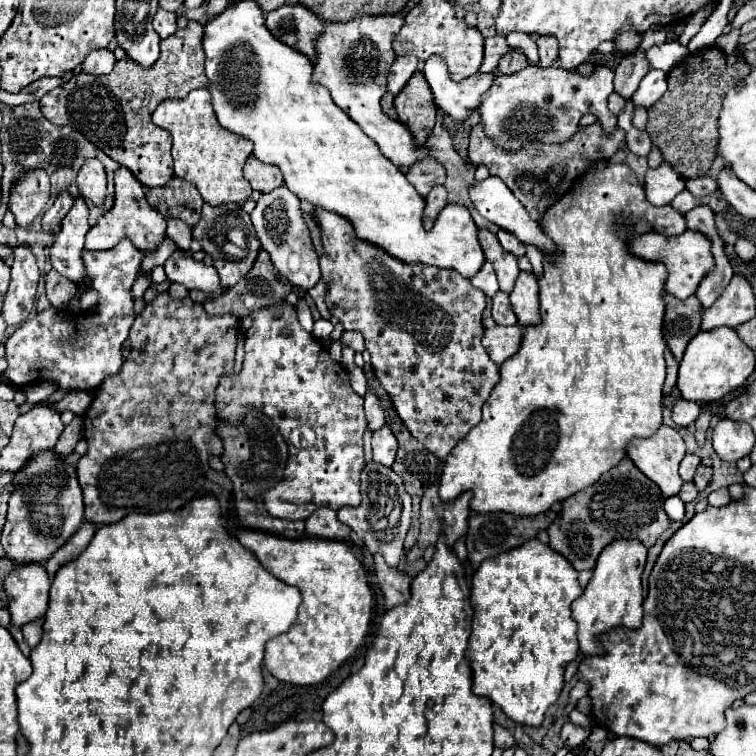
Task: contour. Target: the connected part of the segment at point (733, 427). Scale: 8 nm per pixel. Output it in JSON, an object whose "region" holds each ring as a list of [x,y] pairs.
{"region":[[[723,418],[713,428],[713,448],[725,462],[737,462],[749,456],[755,446],[755,434],[749,424]]]}

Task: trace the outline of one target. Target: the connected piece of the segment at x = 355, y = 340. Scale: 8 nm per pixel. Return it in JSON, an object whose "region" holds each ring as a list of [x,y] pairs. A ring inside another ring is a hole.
{"region":[[[343,332],[343,334],[341,334],[341,344],[353,348],[355,352],[363,352],[363,350],[365,350],[363,334],[359,334],[359,332]]]}

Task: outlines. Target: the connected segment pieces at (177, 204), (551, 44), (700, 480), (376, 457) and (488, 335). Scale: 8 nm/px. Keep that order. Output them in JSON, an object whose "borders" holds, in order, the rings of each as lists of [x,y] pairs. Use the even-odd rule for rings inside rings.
{"borders":[[[[173,176],[167,186],[147,188],[147,202],[163,216],[181,218],[189,226],[197,224],[201,218],[201,194],[195,190],[195,186],[179,176]]],[[[549,34],[547,36],[541,36],[537,40],[537,46],[539,46],[539,66],[551,66],[555,60],[557,60],[557,48],[559,44],[555,42],[555,38],[551,38]]],[[[699,466],[699,468],[697,468],[693,482],[695,486],[697,486],[697,490],[699,490],[699,492],[703,492],[703,490],[705,490],[705,486],[711,482],[712,474],[712,468],[707,468],[707,466]]],[[[383,426],[373,432],[373,462],[391,466],[397,456],[397,438],[389,430],[389,426]]],[[[519,324],[515,326],[493,326],[487,328],[483,334],[483,346],[491,360],[501,366],[501,362],[509,356],[513,356],[519,350],[523,328]]]]}

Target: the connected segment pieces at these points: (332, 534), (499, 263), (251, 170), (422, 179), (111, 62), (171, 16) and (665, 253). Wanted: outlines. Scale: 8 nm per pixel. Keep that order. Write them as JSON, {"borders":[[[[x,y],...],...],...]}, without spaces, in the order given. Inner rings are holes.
{"borders":[[[[319,508],[315,510],[307,520],[305,520],[305,530],[311,536],[319,536],[319,538],[331,538],[331,540],[345,540],[351,532],[349,526],[343,526],[343,522],[339,522],[337,512],[331,508]]],[[[479,232],[479,242],[485,252],[485,260],[489,260],[495,266],[499,286],[503,292],[511,292],[515,278],[519,274],[517,258],[513,254],[507,254],[503,246],[499,246],[499,241],[491,232]]],[[[253,156],[247,158],[247,162],[243,166],[243,174],[251,182],[253,190],[271,192],[283,184],[283,174],[279,174],[277,166],[267,166],[267,164],[255,160]]],[[[425,158],[421,162],[415,162],[407,174],[407,180],[415,186],[415,180],[417,180],[417,186],[415,190],[425,190],[425,194],[437,186],[437,184],[443,184],[445,182],[445,170],[443,166],[435,160],[435,158]]],[[[109,48],[103,50],[91,50],[91,54],[87,54],[87,58],[83,60],[83,72],[89,74],[109,74],[115,66],[115,54]]],[[[159,8],[157,14],[155,14],[155,18],[153,18],[153,28],[157,30],[157,34],[161,38],[171,36],[175,32],[175,28],[177,28],[177,14]]],[[[685,230],[679,236],[665,236],[659,232],[647,232],[647,234],[639,234],[629,242],[629,250],[645,260],[659,260],[663,264],[667,264],[669,276],[667,276],[667,292],[685,300],[687,296],[695,294],[701,278],[705,278],[709,274],[711,268],[715,268],[715,260],[711,254],[711,240],[707,240],[705,234],[697,232],[697,230]]]]}

